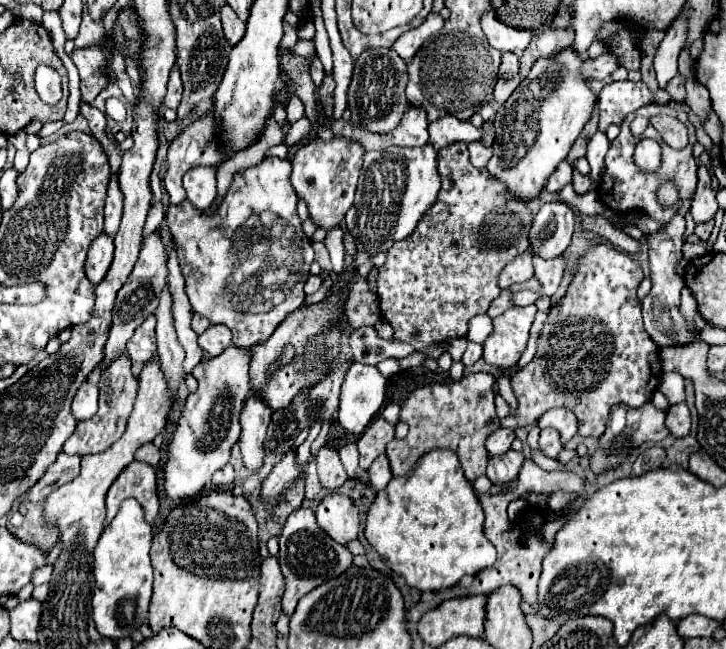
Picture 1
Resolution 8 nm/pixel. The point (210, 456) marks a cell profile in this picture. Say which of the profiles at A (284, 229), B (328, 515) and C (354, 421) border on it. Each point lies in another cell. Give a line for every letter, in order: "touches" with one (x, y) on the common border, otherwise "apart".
A: touches (242, 346)
B: apart
C: apart

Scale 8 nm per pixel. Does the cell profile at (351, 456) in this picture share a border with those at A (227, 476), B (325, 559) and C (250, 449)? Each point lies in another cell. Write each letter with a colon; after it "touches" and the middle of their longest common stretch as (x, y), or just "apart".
A: apart
B: apart
C: apart

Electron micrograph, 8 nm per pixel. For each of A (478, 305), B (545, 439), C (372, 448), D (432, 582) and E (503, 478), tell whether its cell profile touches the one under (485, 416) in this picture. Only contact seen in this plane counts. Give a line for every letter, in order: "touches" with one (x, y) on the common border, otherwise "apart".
A: apart
B: apart
C: touches (387, 444)
D: touches (439, 448)
E: touches (486, 465)

